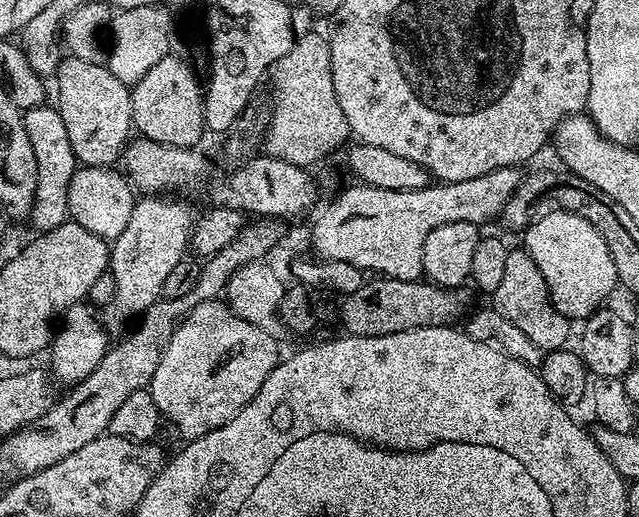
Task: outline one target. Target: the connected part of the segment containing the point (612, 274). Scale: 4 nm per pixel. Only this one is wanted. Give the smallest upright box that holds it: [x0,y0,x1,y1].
[522,213,618,323]

